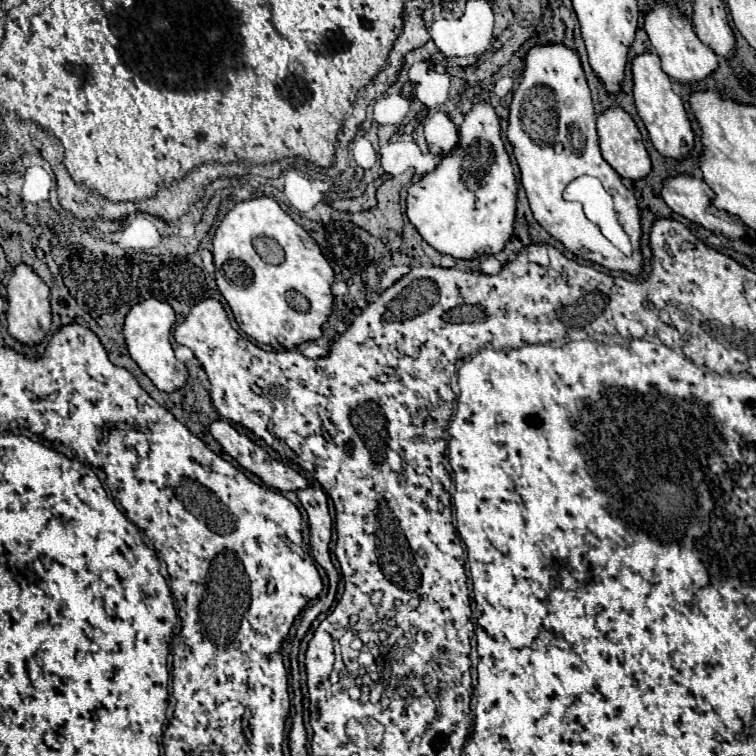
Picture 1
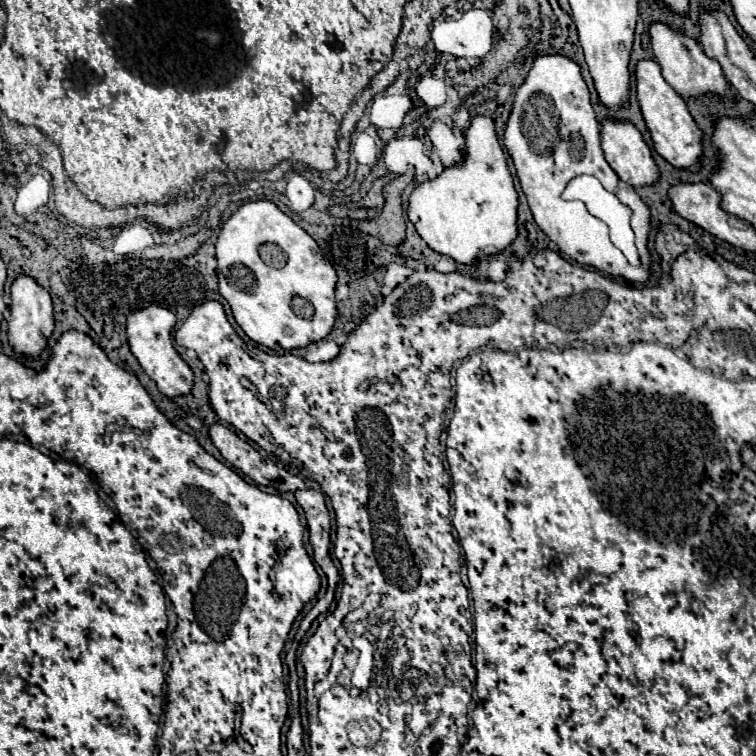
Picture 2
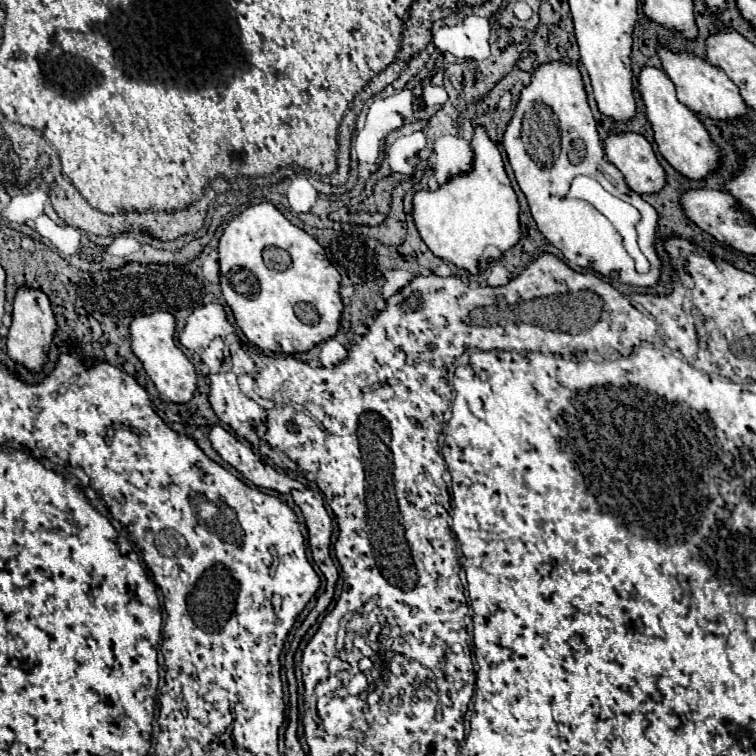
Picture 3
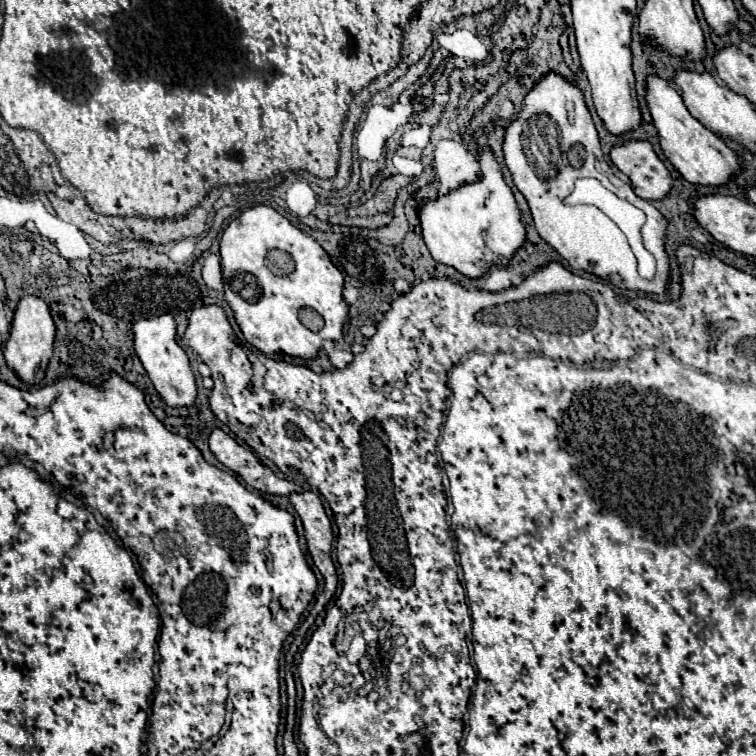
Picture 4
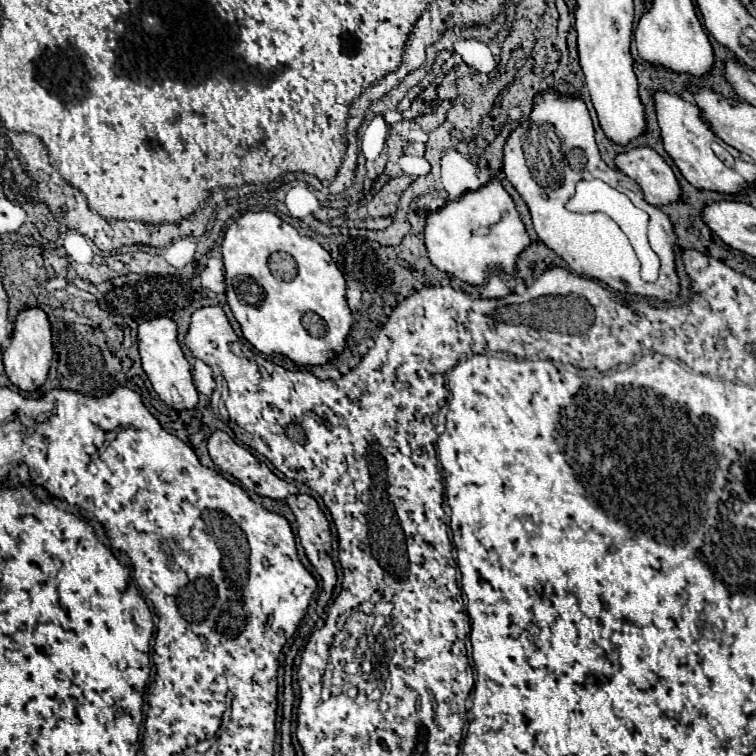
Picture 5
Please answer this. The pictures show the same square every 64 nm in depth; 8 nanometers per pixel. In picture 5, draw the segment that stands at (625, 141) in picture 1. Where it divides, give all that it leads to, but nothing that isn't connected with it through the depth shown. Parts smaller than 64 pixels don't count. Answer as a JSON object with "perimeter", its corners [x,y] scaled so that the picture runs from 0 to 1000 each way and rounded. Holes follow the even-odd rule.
{"perimeter":[[[839,196],[817,204],[815,220],[849,249],[854,267],[862,272],[884,272],[902,259],[892,225],[862,196]]]}

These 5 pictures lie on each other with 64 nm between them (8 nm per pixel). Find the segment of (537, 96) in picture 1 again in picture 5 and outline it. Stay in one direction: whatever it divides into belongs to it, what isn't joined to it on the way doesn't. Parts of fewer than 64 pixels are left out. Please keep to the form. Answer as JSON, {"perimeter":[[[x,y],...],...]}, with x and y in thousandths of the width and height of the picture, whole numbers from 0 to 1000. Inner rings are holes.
{"perimeter":[[[733,119],[712,124],[698,159],[688,161],[688,167],[675,177],[667,193],[667,230],[696,267],[712,315],[725,328],[730,328],[754,352],[759,362],[788,368],[810,384],[833,386],[862,397],[892,399],[897,394],[899,373],[892,349],[894,310],[889,294],[873,275],[852,265],[847,246],[836,235],[812,222],[804,222],[802,214],[794,209],[786,185],[783,159],[770,130],[738,127],[733,124]],[[786,235],[794,235],[817,254],[825,254],[844,275],[857,280],[860,325],[876,347],[870,373],[860,376],[849,370],[847,348],[839,329],[829,312],[807,287],[795,280],[762,283],[749,278],[749,267],[759,259],[762,241]]]}

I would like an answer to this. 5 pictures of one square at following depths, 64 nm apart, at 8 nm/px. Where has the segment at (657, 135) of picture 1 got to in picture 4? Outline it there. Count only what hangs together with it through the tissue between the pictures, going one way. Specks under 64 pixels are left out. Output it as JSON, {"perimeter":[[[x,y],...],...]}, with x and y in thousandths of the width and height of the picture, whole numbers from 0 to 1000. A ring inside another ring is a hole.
{"perimeter":[[[857,101],[854,111],[854,135],[870,172],[870,185],[878,206],[892,217],[905,238],[929,246],[958,246],[981,225],[979,206],[960,193],[944,175],[929,167],[905,140],[902,127],[876,103]]]}

